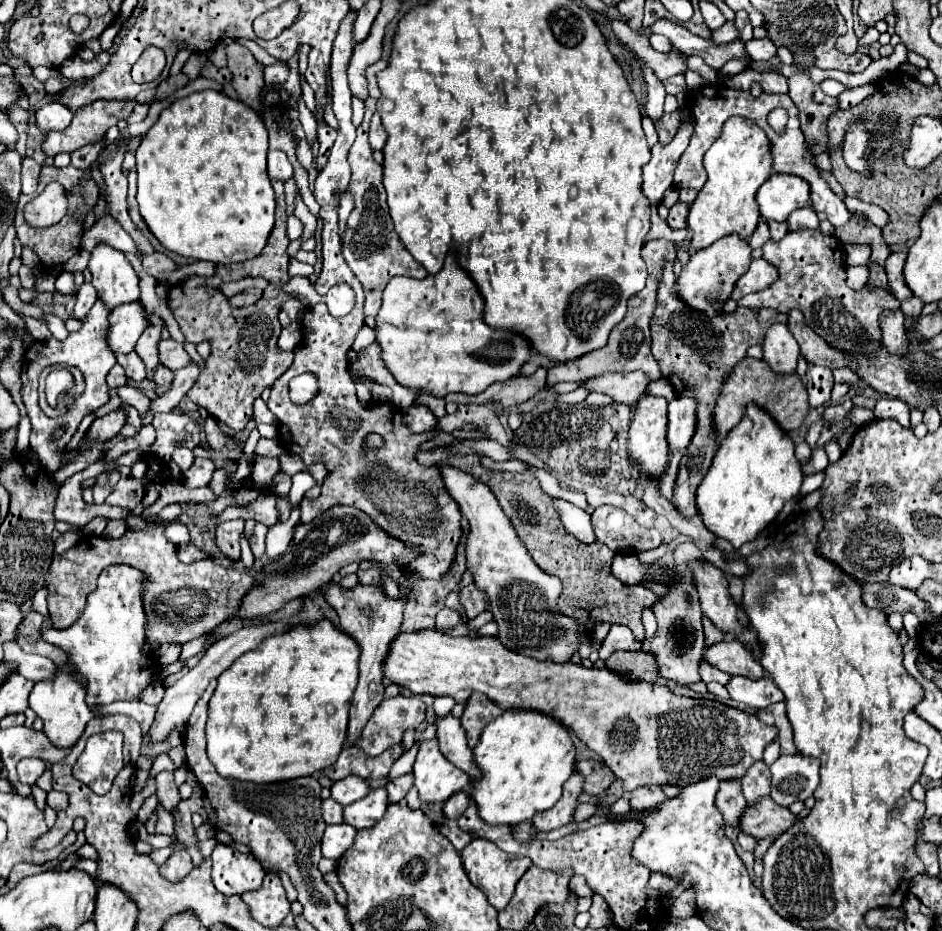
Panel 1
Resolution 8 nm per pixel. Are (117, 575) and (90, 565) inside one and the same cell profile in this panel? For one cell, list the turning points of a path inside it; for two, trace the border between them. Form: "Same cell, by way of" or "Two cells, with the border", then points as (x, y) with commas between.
Two cells, with the border (85, 606), (88, 596), (97, 590), (99, 575), (108, 566), (113, 565), (128, 565), (143, 573), (144, 587), (140, 592), (143, 606)

